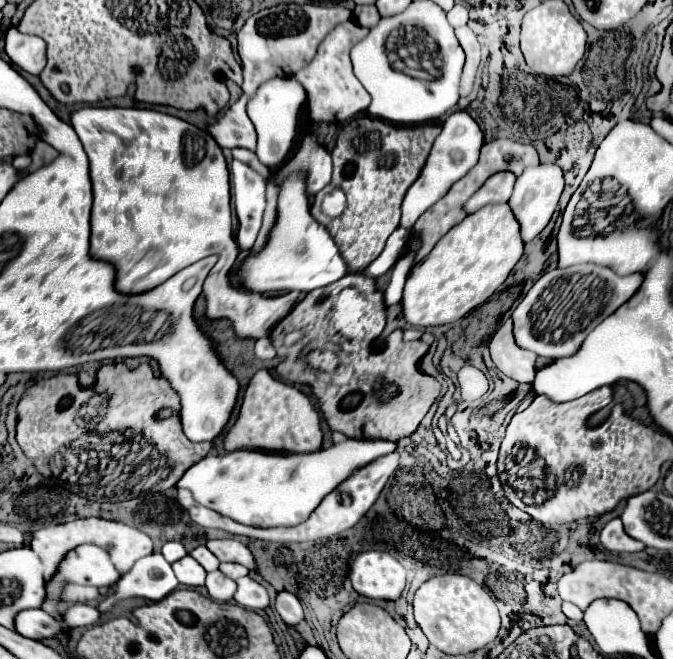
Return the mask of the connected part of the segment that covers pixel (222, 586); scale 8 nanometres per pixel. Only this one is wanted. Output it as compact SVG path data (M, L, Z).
M212 571L206 577L206 589L214 601L222 603L222 601L232 599L232 595L236 591L236 583L230 577L222 575L222 571Z

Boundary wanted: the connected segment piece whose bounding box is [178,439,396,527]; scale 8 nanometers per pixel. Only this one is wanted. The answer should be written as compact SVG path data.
M346 439L328 449L300 455L238 449L226 455L206 455L184 473L178 487L190 489L200 505L238 523L254 527L292 527L306 521L320 501L356 469L370 465L394 449L396 443L384 439Z

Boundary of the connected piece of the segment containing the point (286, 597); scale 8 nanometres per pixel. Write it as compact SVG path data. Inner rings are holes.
M288 591L278 593L276 611L280 613L284 623L288 623L288 625L298 625L304 619L304 607L302 607L300 599Z

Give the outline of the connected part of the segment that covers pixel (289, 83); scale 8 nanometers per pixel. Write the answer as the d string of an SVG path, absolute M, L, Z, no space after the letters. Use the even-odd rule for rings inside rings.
M294 77L266 81L258 89L254 99L248 103L248 115L256 127L256 133L258 133L256 155L262 165L274 169L286 161L286 155L290 153L292 143L298 133L298 113L304 103L306 103L306 91L302 91L302 85L296 83Z

